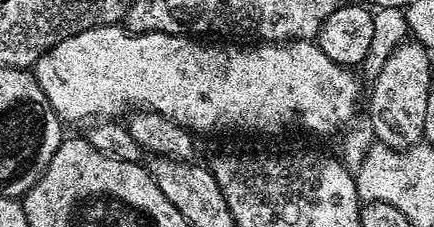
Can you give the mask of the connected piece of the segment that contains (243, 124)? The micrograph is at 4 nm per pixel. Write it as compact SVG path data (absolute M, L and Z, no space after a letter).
M123 26L99 27L93 31L84 31L82 34L70 37L62 41L55 52L47 57L39 59L34 65L34 74L40 86L44 88L46 97L52 102L52 109L60 116L61 120L76 123L79 119L95 120L97 117L116 117L123 109L124 103L129 103L132 109L147 109L157 115L163 115L171 119L173 123L187 127L193 133L199 131L212 131L215 127L237 127L238 130L257 131L258 134L272 135L291 123L300 123L308 131L317 131L320 135L328 135L335 127L348 123L352 119L352 110L356 107L356 79L347 67L339 67L330 61L322 49L312 41L293 41L287 45L252 45L248 47L207 47L204 41L187 35L167 35L164 31L141 30L140 35L132 31L123 31Z

